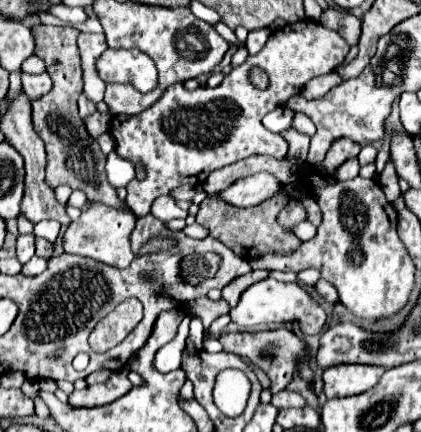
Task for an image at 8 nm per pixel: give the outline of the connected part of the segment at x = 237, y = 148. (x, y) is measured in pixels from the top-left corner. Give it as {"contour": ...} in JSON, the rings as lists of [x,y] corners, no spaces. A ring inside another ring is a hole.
{"contour":[[[301,20],[275,30],[265,48],[257,56],[249,56],[243,66],[233,68],[217,88],[199,86],[197,90],[187,90],[183,84],[173,84],[145,112],[135,116],[113,116],[111,136],[115,138],[117,154],[135,164],[143,162],[147,170],[143,182],[133,180],[127,184],[125,204],[137,216],[145,216],[149,214],[151,202],[181,186],[183,178],[195,178],[201,184],[217,170],[217,164],[233,164],[249,156],[249,152],[267,154],[279,160],[285,158],[287,142],[269,132],[261,124],[261,118],[297,94],[311,78],[329,74],[341,66],[347,52],[349,44],[337,32],[313,20]],[[253,68],[267,72],[269,86],[265,90],[259,90],[249,80]]]}

